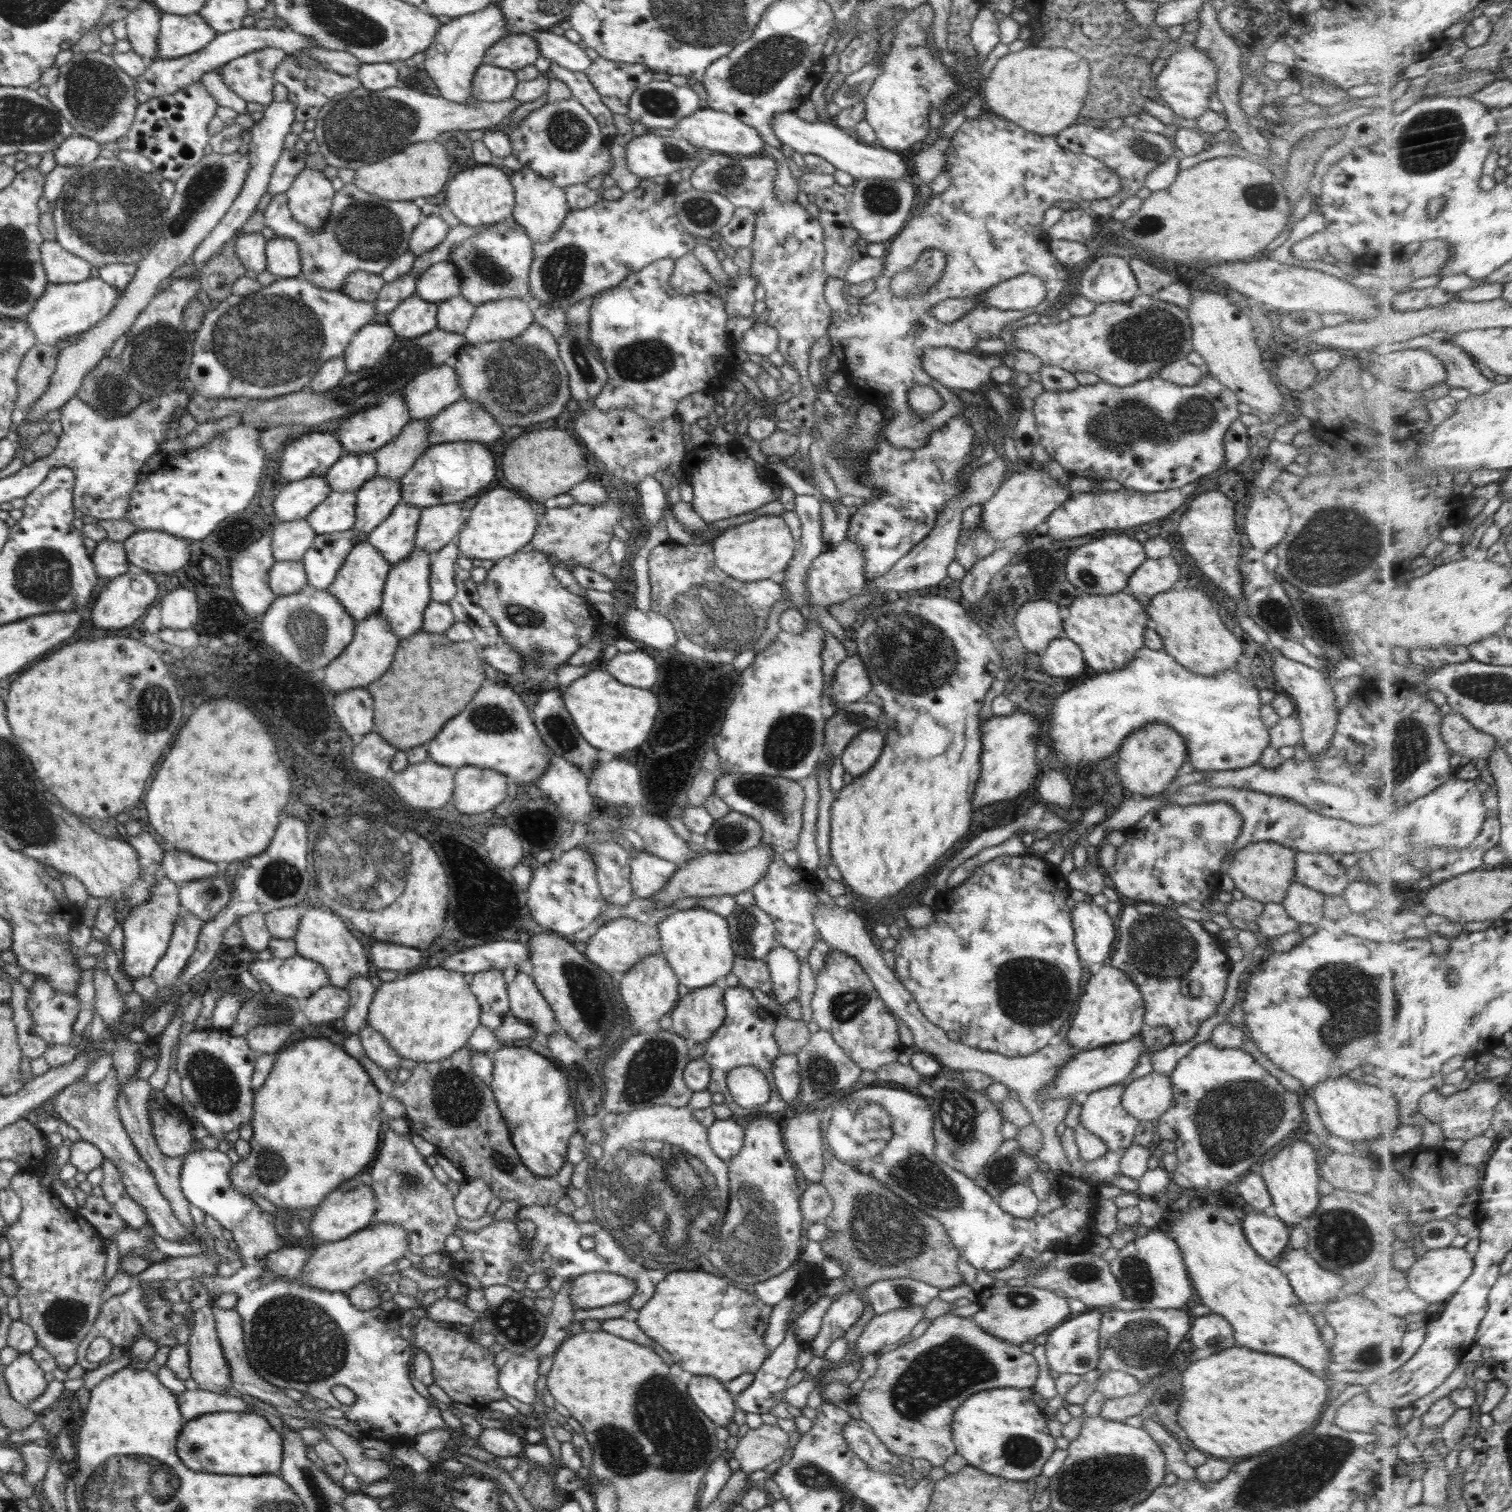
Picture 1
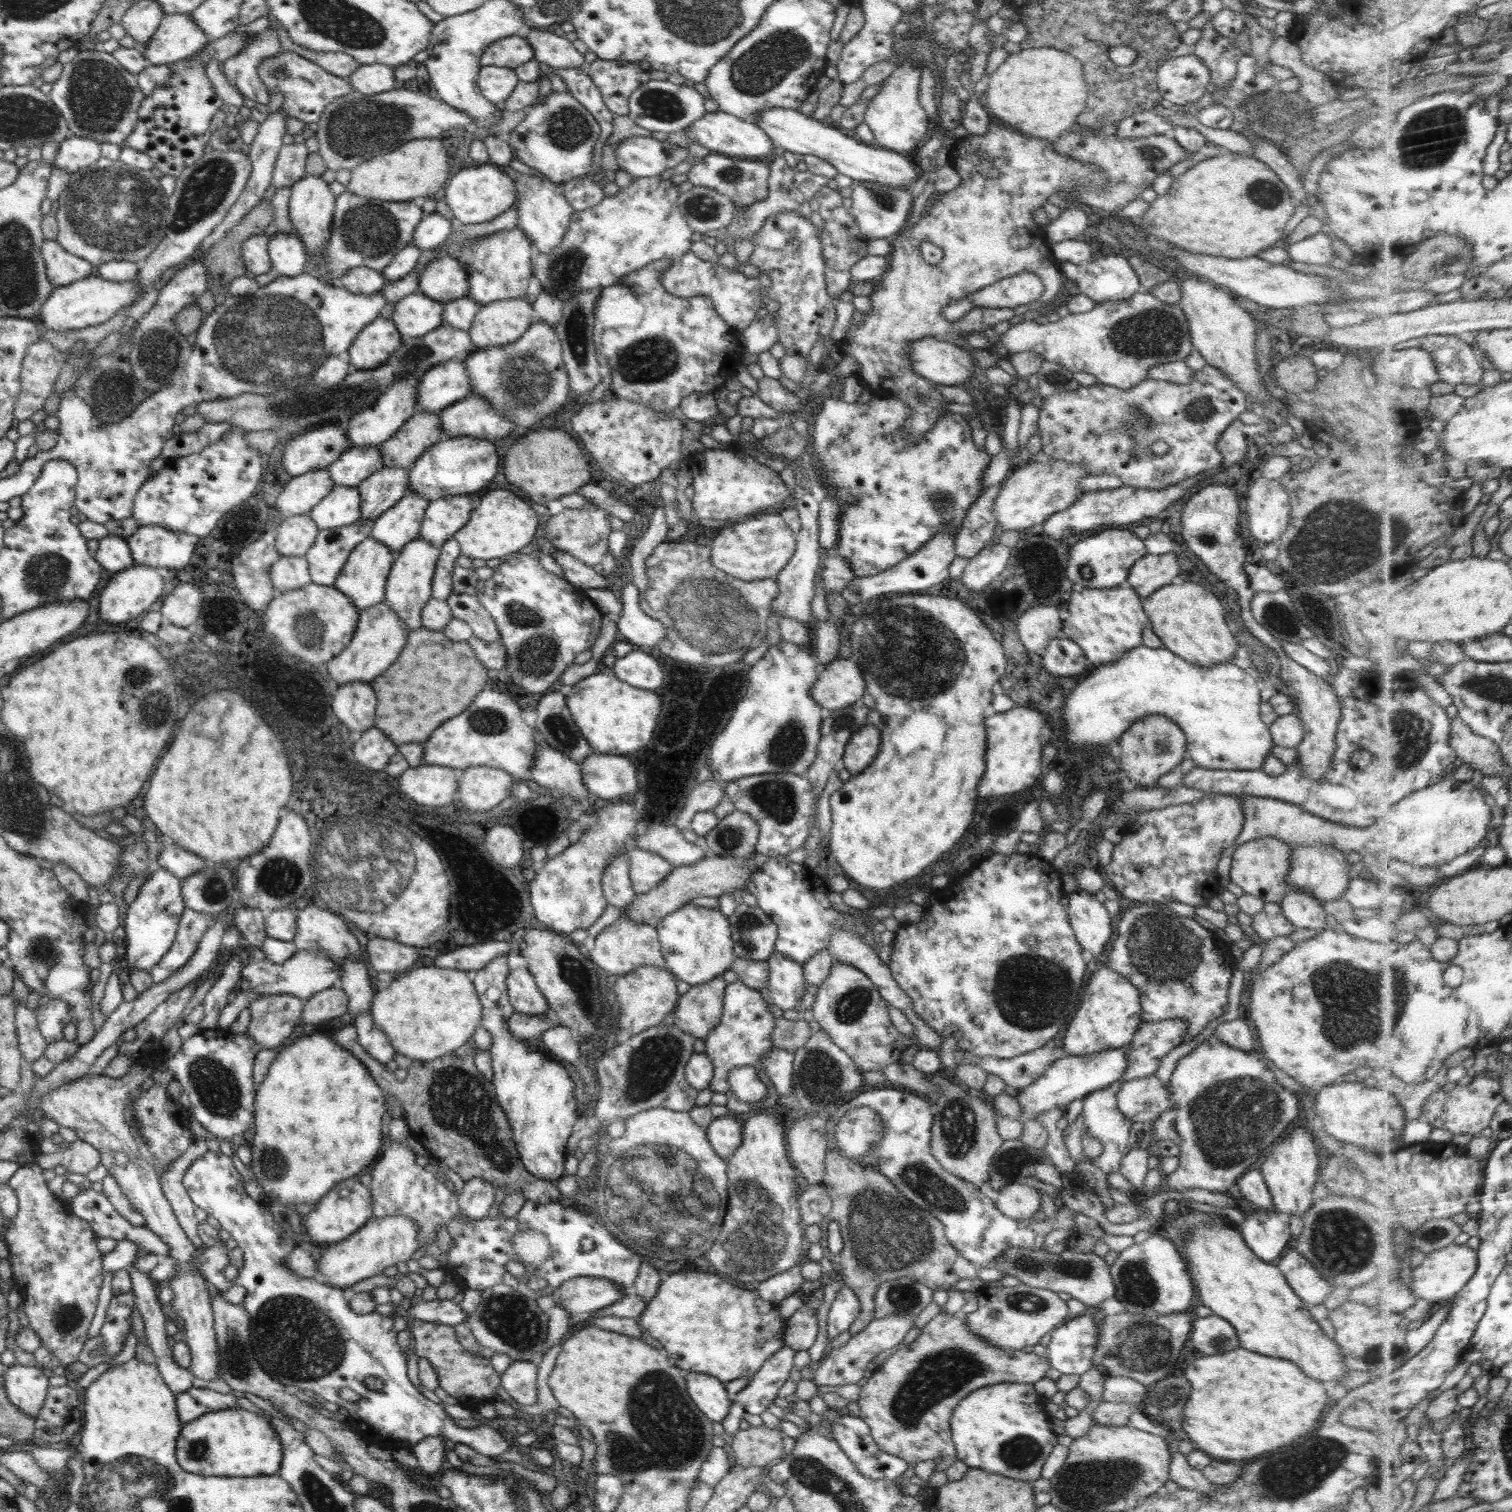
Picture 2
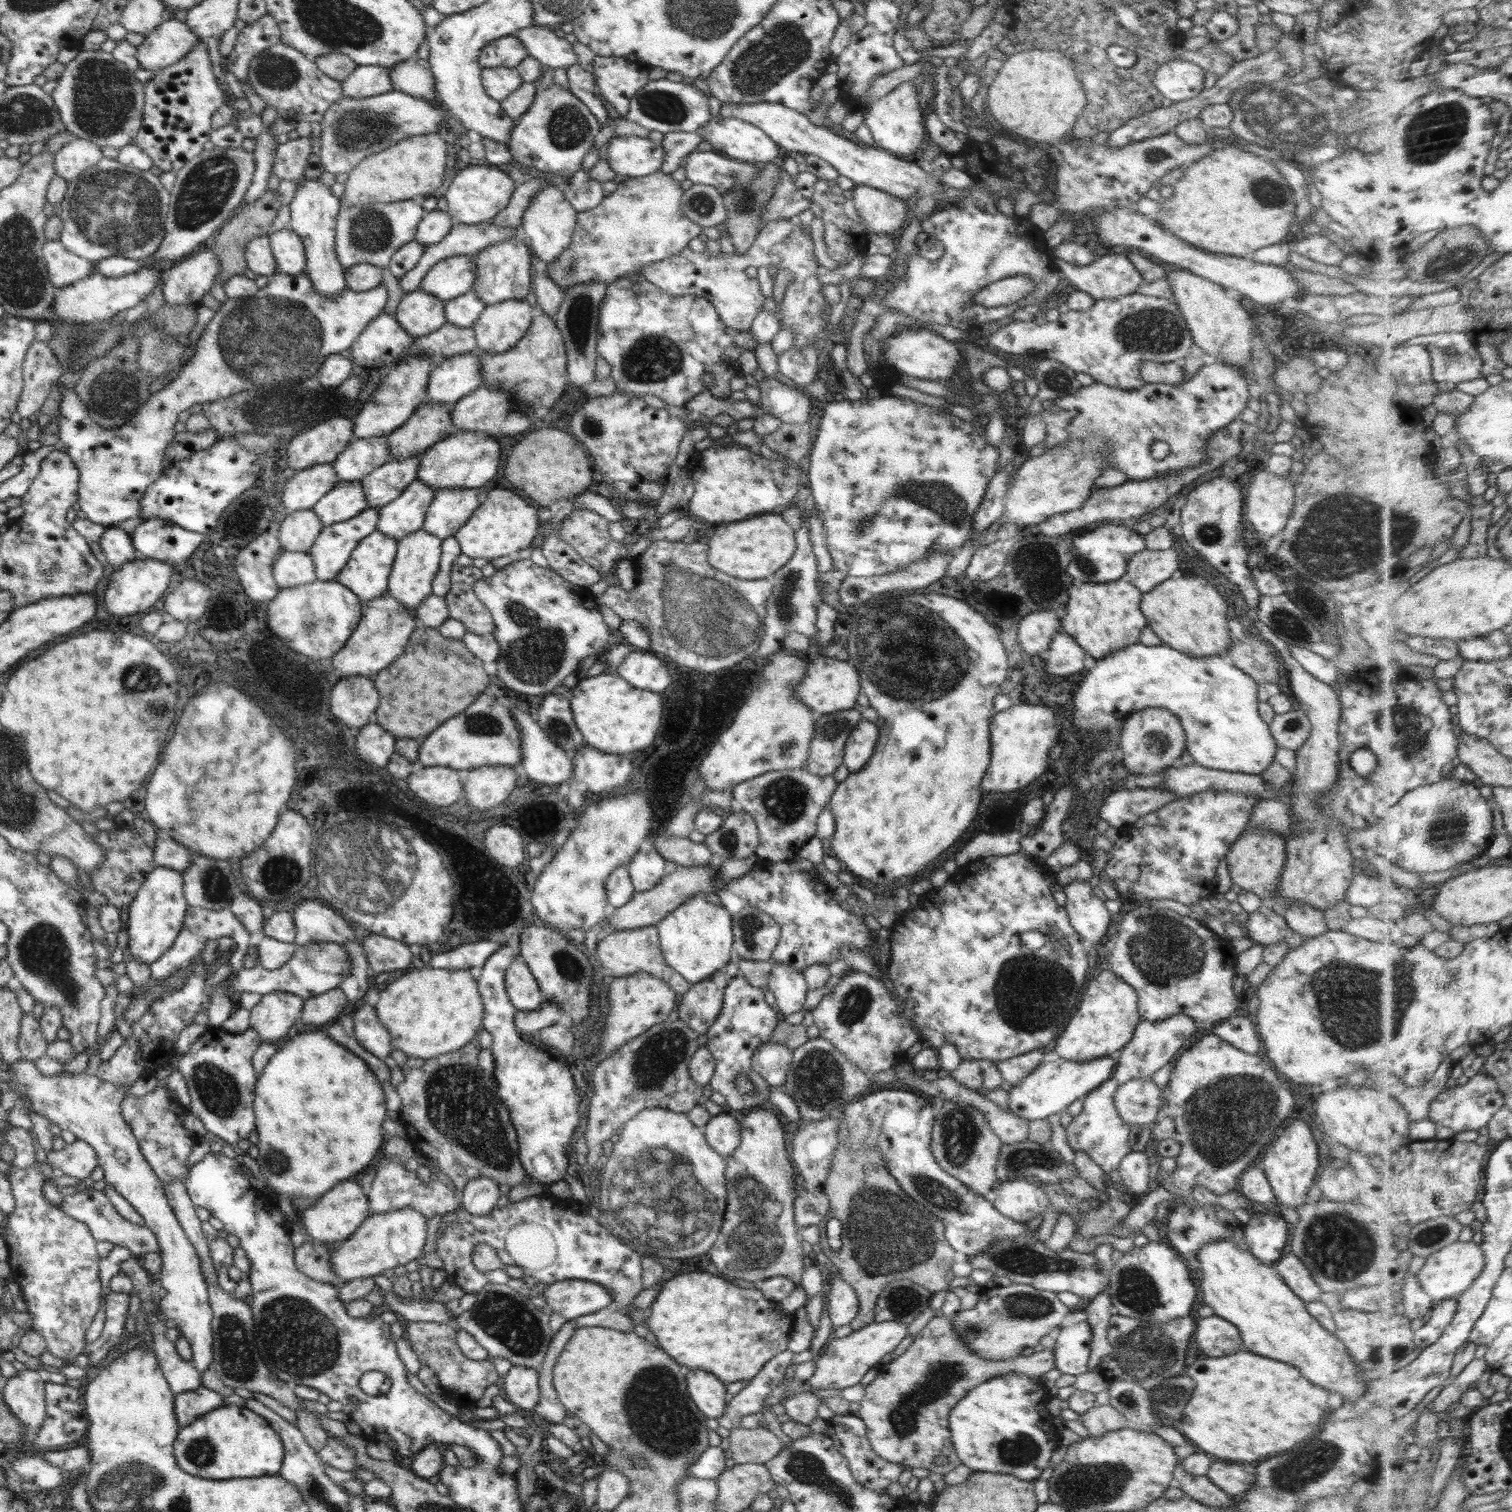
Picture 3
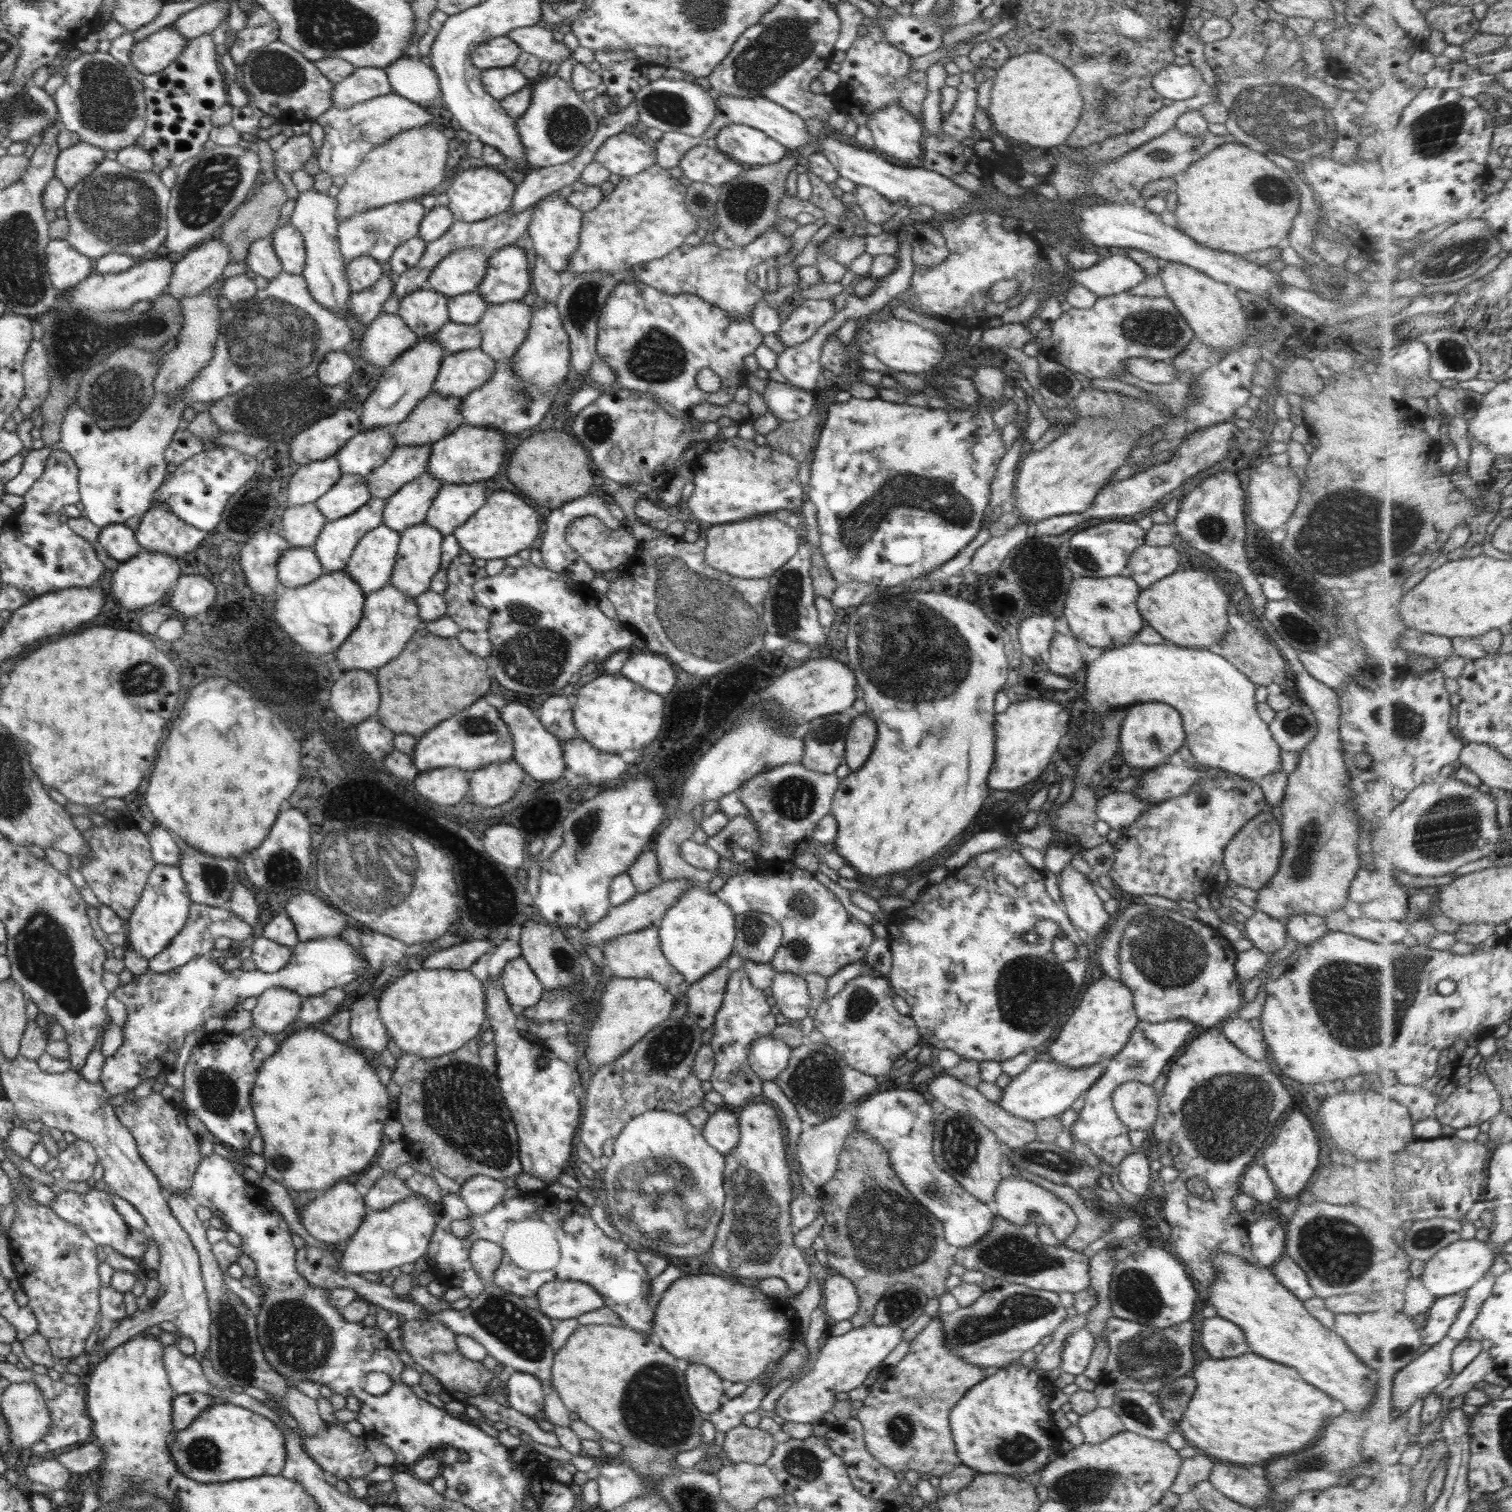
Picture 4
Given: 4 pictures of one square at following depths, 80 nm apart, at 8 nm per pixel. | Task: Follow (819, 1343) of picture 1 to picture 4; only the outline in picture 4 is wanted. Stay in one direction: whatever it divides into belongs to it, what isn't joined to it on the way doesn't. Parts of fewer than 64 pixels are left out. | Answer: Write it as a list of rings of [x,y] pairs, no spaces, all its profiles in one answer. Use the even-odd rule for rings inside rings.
[[[831,1272],[822,1280],[821,1287],[830,1322],[849,1321],[858,1311],[860,1299],[856,1287],[846,1277]]]

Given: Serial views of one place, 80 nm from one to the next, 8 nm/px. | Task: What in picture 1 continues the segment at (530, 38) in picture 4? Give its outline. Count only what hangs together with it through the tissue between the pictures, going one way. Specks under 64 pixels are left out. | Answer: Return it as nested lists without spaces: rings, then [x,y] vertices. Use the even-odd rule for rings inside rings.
[[[540,30],[531,35],[538,43],[540,55],[572,72],[585,73],[592,60],[583,48],[571,42],[564,35],[552,33],[552,30]]]

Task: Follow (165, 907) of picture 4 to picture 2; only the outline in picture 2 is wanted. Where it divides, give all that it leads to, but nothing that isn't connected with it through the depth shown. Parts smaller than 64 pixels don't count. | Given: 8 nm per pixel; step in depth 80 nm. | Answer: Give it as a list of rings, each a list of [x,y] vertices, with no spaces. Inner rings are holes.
[[[157,868],[140,888],[136,900],[128,906],[124,929],[126,930],[126,961],[129,968],[150,971],[168,953],[180,923],[185,906],[182,902],[181,884],[168,870]]]

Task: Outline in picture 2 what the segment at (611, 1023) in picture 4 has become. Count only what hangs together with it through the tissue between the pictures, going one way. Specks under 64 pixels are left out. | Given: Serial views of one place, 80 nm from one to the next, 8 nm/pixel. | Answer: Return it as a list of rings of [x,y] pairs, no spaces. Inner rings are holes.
[[[640,966],[621,975],[613,986],[611,996],[620,1004],[619,1027],[623,1030],[621,1038],[632,1037],[652,1026],[659,1026],[664,1022],[665,1016],[675,1010],[680,998],[674,974],[668,968],[658,969],[652,966]]]

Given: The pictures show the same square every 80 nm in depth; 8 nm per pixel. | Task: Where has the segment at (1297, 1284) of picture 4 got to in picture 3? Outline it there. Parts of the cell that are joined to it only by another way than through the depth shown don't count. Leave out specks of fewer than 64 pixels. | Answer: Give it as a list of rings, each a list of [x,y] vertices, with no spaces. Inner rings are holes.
[[[1291,1253],[1284,1254],[1273,1266],[1286,1283],[1286,1286],[1305,1302],[1318,1301],[1323,1290],[1311,1277],[1309,1270],[1299,1258]]]

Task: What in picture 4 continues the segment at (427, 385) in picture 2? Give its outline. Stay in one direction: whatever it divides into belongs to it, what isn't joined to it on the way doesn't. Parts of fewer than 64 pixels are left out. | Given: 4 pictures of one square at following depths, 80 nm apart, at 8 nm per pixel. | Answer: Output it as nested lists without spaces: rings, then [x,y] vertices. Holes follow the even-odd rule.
[[[480,347],[444,354],[433,390],[463,400],[495,373],[495,360]]]

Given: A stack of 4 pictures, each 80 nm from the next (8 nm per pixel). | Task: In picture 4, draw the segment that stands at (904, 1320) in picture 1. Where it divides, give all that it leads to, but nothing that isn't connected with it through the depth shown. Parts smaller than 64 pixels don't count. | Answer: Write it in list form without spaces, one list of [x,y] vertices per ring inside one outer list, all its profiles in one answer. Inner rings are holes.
[[[871,1323],[854,1327],[840,1336],[826,1335],[820,1345],[819,1359],[814,1362],[812,1370],[780,1396],[774,1412],[786,1422],[793,1423],[816,1424],[830,1419],[832,1407],[836,1405],[834,1395],[862,1387],[870,1371],[880,1368],[888,1354],[903,1340],[903,1331],[898,1326],[876,1326]]]

